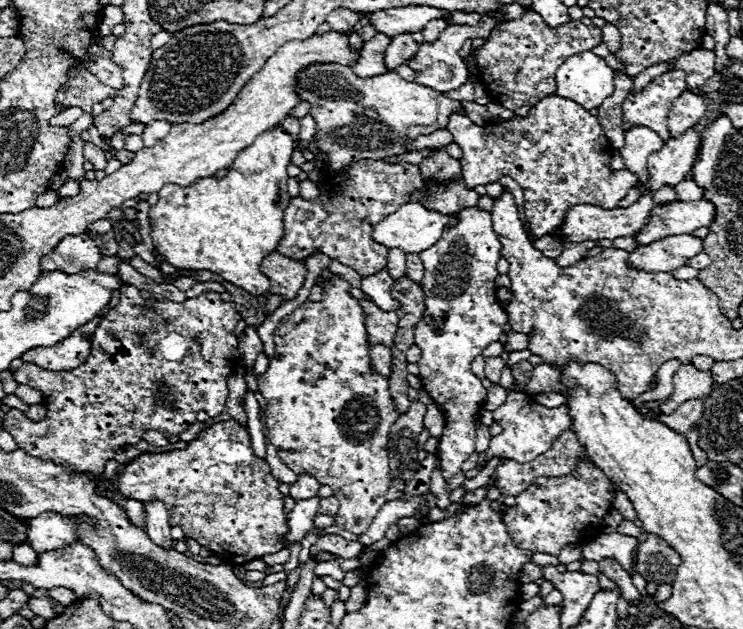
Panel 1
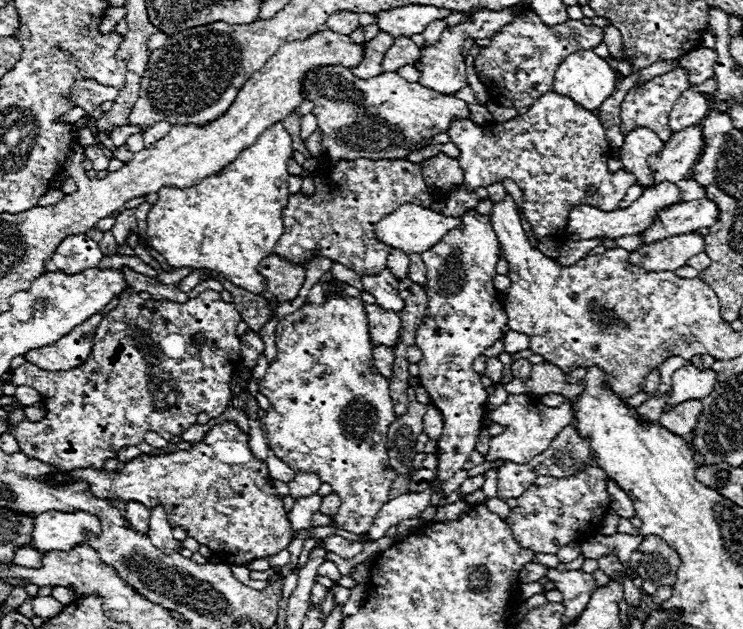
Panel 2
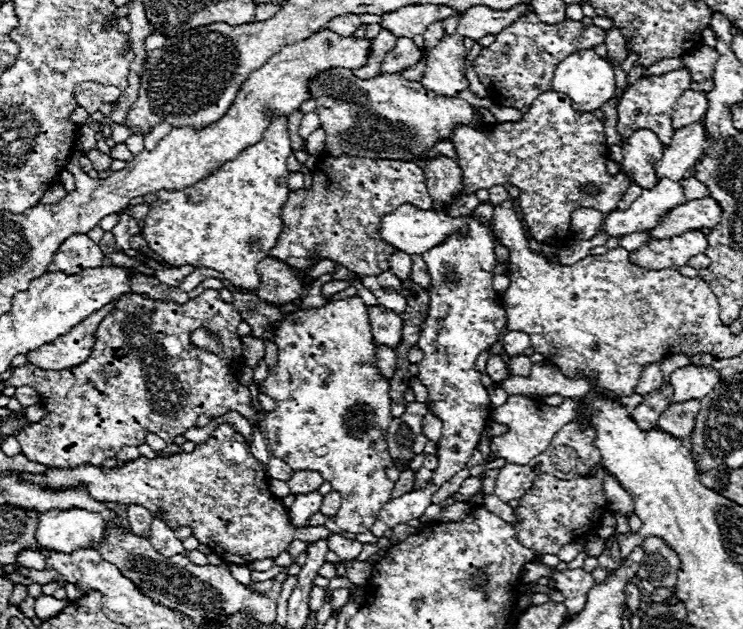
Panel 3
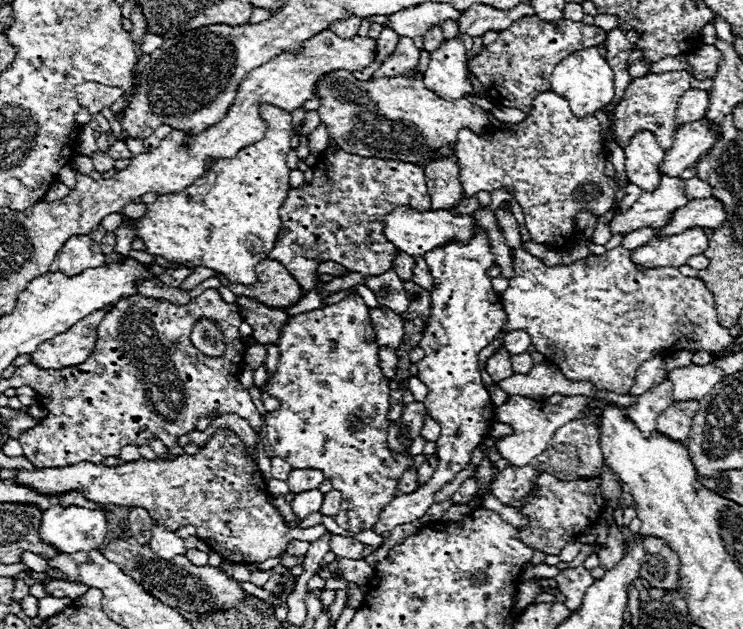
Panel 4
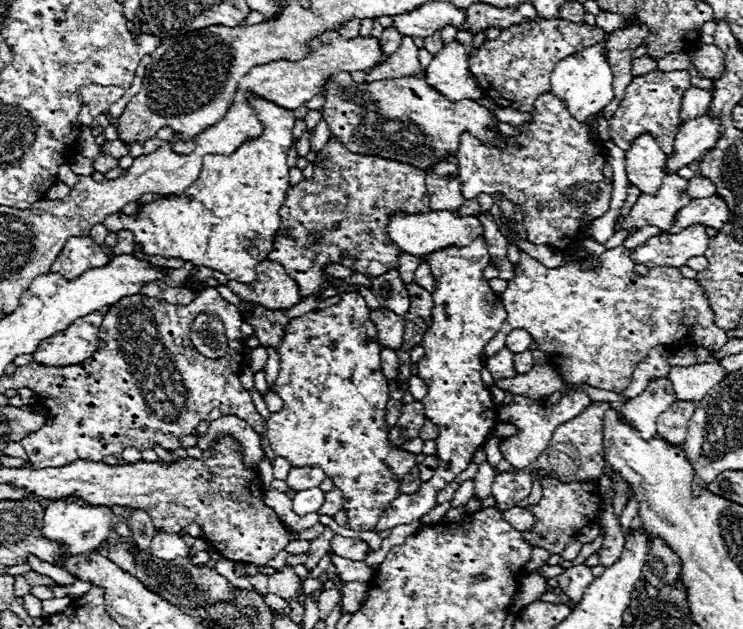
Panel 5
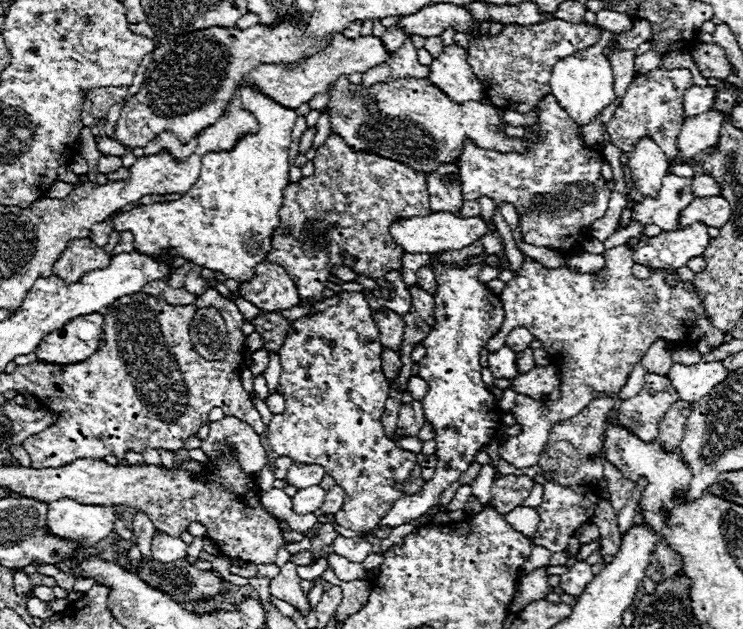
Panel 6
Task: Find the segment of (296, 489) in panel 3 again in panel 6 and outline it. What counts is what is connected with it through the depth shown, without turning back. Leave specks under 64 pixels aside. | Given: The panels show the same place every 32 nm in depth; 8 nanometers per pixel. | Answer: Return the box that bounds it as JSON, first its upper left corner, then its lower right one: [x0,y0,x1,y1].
[286,464,326,488]

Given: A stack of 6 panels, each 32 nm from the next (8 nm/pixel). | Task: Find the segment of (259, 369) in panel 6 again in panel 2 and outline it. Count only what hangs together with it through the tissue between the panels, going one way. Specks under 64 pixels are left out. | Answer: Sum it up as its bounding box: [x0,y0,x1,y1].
[240,328,264,368]

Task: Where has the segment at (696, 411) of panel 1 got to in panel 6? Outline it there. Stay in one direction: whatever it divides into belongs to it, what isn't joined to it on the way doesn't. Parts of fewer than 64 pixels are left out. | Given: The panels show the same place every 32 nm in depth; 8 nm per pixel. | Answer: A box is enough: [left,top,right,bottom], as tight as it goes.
[658,400,694,450]

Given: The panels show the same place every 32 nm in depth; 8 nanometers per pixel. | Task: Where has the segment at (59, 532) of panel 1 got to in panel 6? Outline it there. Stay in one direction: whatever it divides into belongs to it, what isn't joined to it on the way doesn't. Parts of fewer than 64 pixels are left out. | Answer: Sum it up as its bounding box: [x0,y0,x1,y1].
[46,498,114,552]

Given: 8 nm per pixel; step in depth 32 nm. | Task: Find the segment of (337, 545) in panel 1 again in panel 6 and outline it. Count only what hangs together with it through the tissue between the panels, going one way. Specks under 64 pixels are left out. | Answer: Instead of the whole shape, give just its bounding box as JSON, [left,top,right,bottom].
[332,536,372,562]

